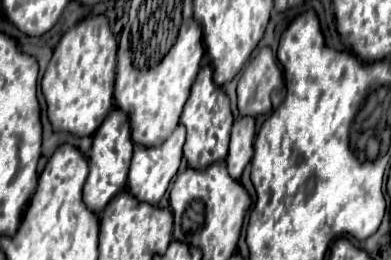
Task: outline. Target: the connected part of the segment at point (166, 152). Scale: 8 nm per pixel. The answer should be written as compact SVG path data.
M178 124L178 128L172 132L172 136L154 148L144 148L144 146L136 146L134 150L134 158L132 158L132 170L128 174L128 192L140 200L140 202L148 202L148 204L158 204L160 198L166 194L172 178L176 176L180 162L182 162L182 146L186 140L186 130L182 124Z

